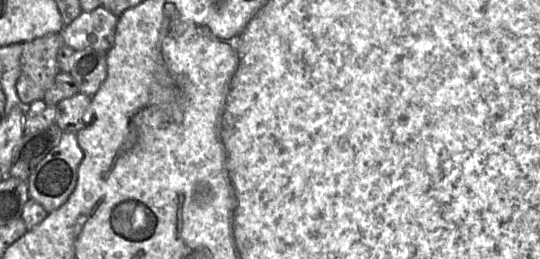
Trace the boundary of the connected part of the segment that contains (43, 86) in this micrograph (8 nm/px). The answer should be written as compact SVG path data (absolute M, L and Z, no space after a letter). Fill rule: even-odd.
M60 33L48 34L22 43L21 73L16 90L22 105L43 99L60 72L57 53L65 45Z

